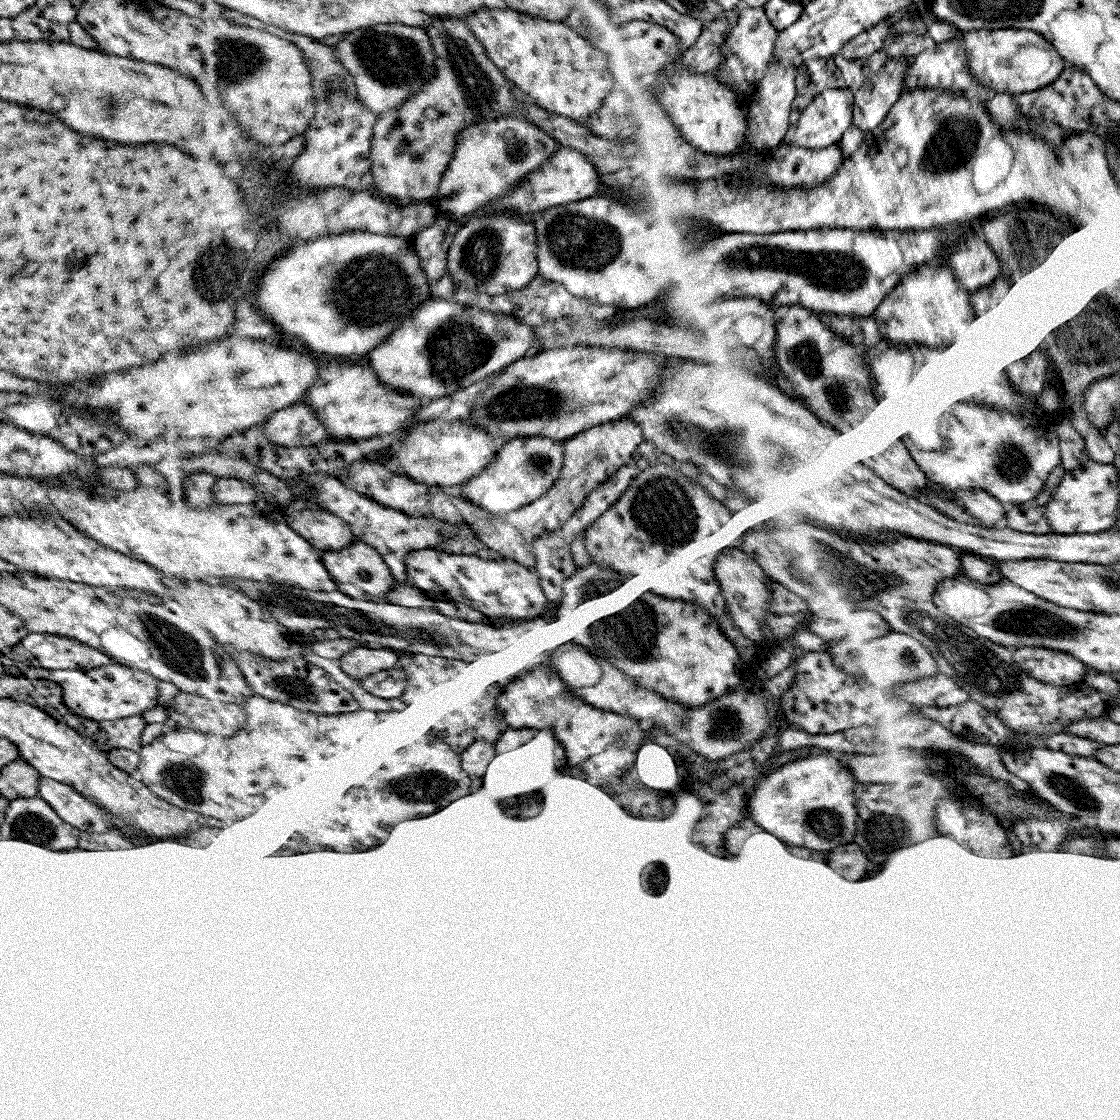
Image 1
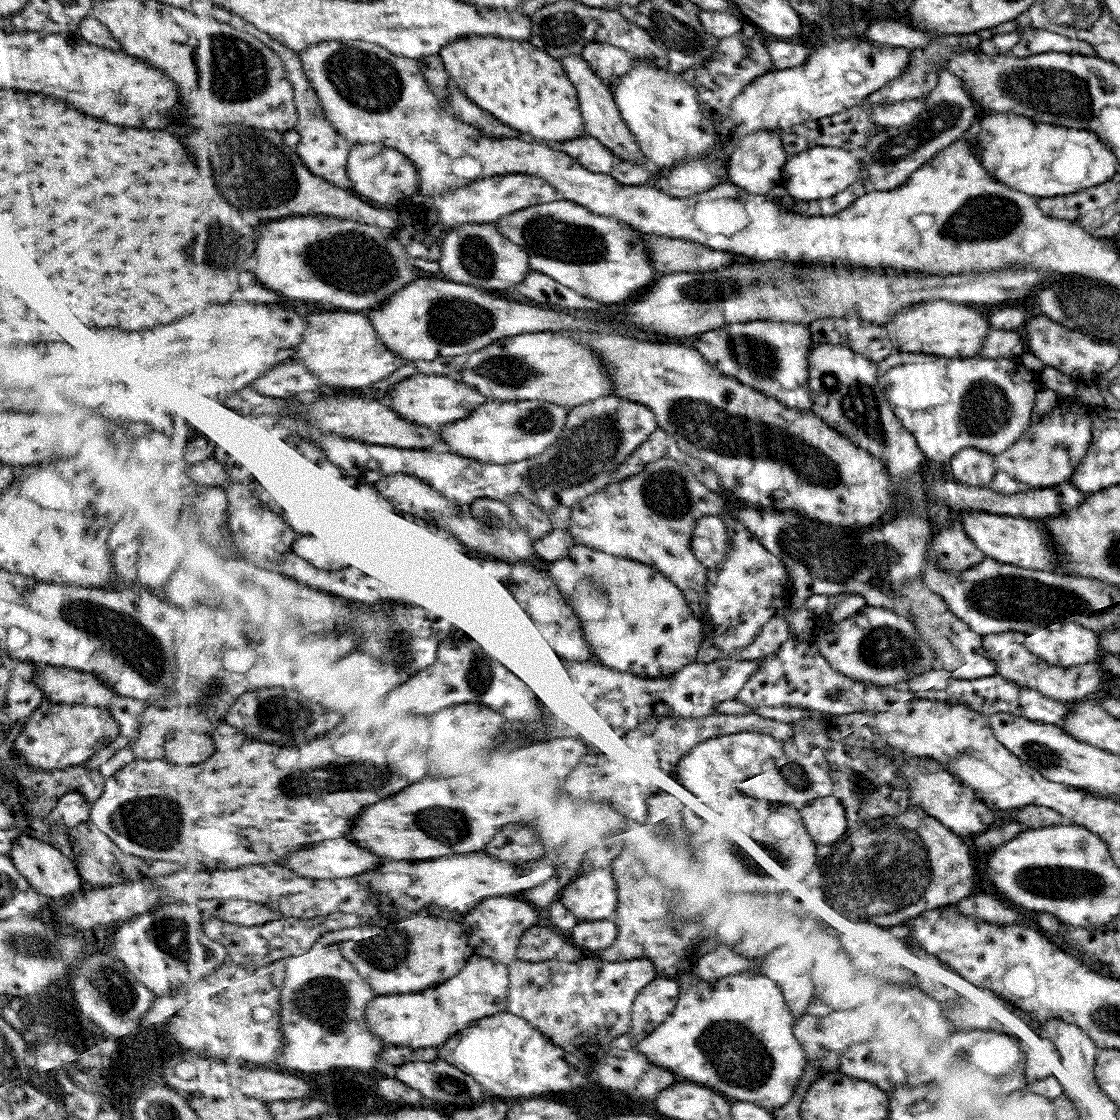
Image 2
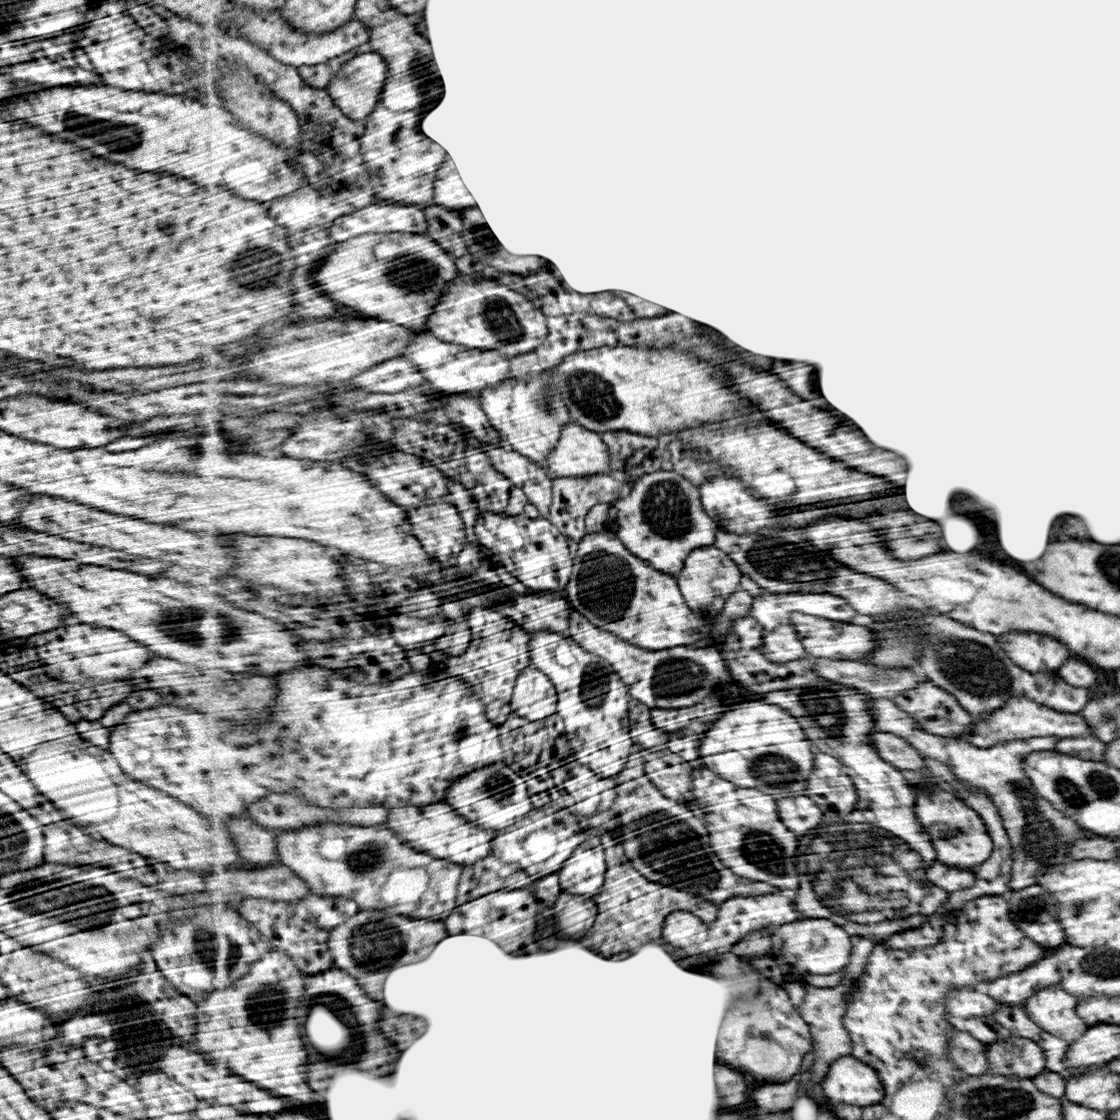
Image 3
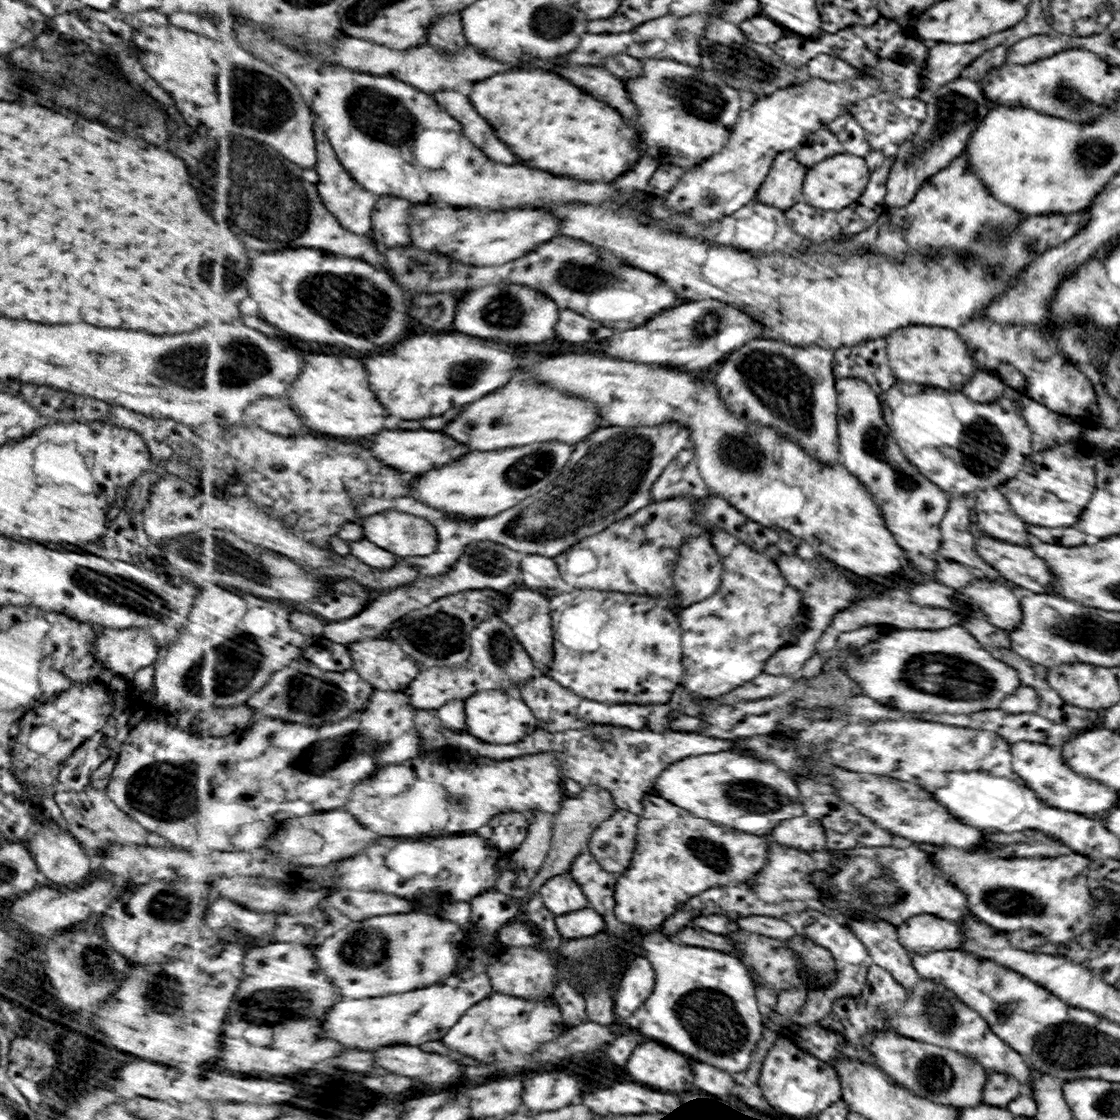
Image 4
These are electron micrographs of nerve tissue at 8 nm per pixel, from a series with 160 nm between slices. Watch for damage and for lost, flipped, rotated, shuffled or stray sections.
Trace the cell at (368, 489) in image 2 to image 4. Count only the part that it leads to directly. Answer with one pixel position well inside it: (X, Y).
(364, 550)

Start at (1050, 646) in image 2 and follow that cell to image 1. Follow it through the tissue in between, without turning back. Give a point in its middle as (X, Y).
(1052, 667)

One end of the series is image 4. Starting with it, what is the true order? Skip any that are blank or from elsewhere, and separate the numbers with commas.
4, 2, 1, 3

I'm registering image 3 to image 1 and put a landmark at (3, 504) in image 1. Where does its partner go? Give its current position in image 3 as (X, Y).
(9, 472)

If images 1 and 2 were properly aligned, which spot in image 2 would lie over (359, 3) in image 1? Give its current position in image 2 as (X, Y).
(335, 18)

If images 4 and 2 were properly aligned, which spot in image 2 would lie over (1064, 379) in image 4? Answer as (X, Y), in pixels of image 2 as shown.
(1063, 340)

